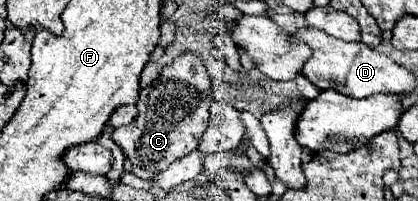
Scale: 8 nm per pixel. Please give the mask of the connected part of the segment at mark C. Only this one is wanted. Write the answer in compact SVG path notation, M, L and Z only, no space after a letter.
M186 51L182 53L174 63L162 67L160 75L148 85L148 89L142 89L140 93L140 101L138 101L138 117L132 125L120 127L112 133L112 141L124 151L124 155L132 161L132 165L142 167L150 173L160 173L164 169L170 167L170 163L174 163L176 159L186 157L190 151L198 149L200 145L200 137L204 135L204 131L208 129L208 119L210 119L210 105L212 105L214 97L212 97L212 85L210 85L210 73L204 65L204 61Z

